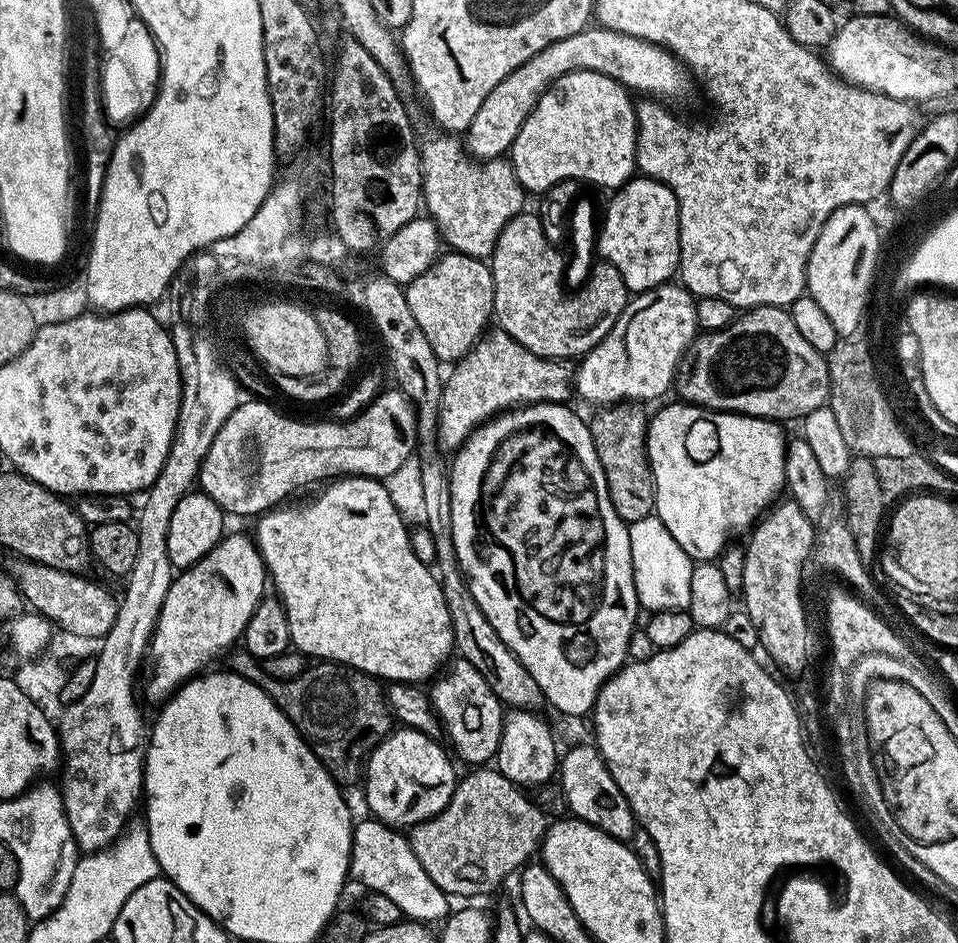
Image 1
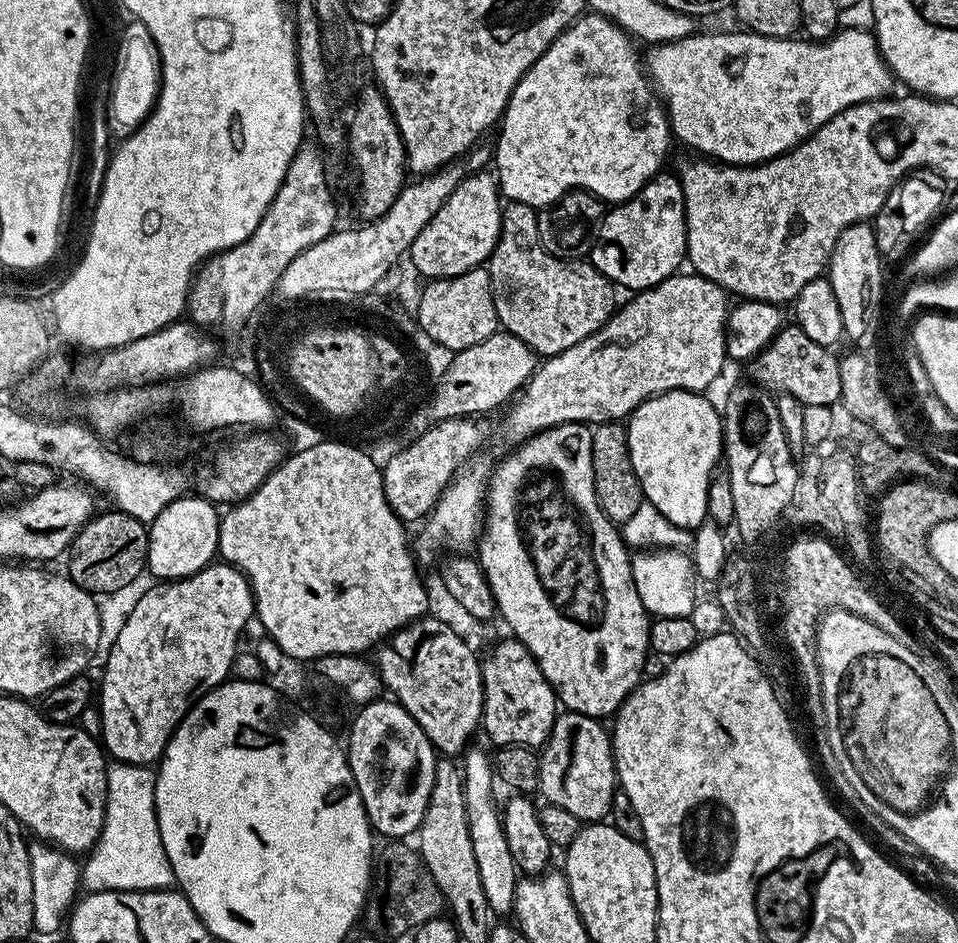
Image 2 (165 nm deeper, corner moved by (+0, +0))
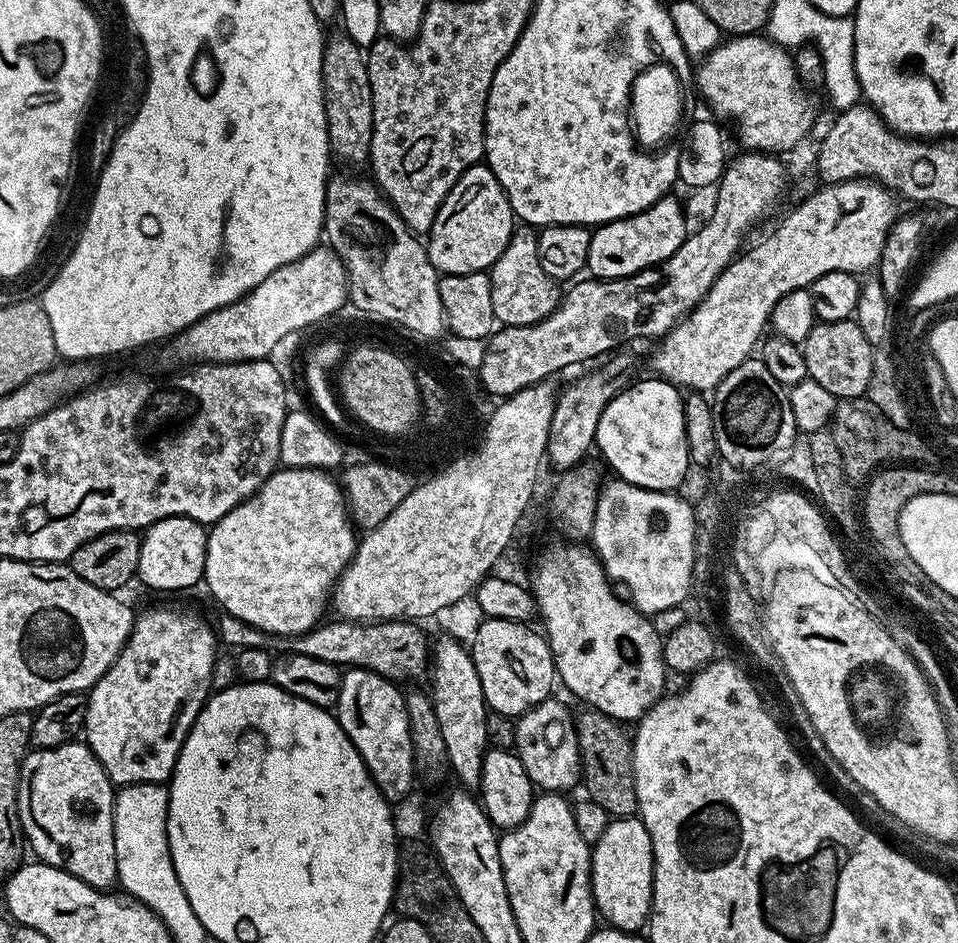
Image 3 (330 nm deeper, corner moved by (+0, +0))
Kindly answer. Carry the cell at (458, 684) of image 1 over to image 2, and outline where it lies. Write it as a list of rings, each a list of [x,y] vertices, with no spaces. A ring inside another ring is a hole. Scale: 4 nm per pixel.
[[[428,614],[393,632],[386,642],[379,645],[376,654],[374,663],[380,670],[381,685],[387,691],[389,688],[393,692],[389,693],[412,715],[414,722],[422,726],[426,738],[437,753],[448,758],[459,757],[473,743],[472,735],[478,732],[484,718],[484,683],[480,673],[482,664],[478,656],[476,660],[471,646],[450,625]]]

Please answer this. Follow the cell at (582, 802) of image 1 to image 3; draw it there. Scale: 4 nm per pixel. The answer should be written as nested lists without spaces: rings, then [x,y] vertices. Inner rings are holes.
[[[557,698],[543,700],[538,706],[534,706],[529,712],[524,713],[515,721],[516,743],[514,751],[519,756],[522,766],[526,766],[526,774],[532,779],[533,785],[544,792],[567,793],[567,788],[577,787],[581,779],[580,774],[580,747],[576,737],[576,725],[574,723],[573,709],[568,709]]]

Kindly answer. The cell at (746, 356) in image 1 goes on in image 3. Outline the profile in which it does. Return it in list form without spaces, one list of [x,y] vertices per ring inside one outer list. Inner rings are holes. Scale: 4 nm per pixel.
[[[855,319],[842,322],[817,322],[804,339],[804,357],[810,379],[830,390],[840,400],[863,397],[870,386],[873,344],[856,325]]]

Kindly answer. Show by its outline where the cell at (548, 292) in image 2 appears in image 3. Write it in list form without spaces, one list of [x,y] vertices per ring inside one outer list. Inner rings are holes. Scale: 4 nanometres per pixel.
[[[517,227],[498,261],[489,268],[495,318],[503,327],[534,325],[558,308],[562,299],[561,285],[541,266],[537,254],[537,235],[533,227]]]

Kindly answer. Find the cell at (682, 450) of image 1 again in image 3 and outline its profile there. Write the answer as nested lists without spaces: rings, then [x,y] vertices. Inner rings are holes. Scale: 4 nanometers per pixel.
[[[663,378],[629,383],[602,410],[595,447],[619,479],[648,491],[679,489],[690,465],[684,425],[684,401],[677,385]]]

